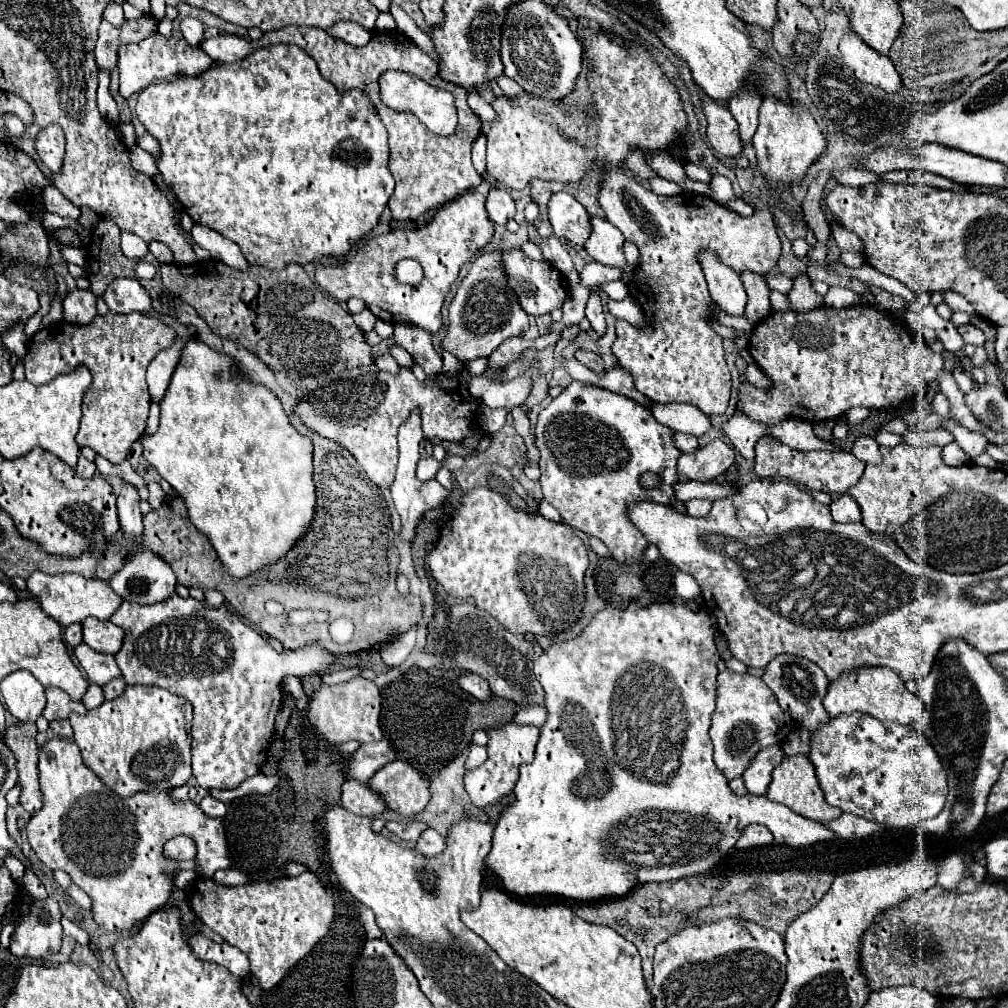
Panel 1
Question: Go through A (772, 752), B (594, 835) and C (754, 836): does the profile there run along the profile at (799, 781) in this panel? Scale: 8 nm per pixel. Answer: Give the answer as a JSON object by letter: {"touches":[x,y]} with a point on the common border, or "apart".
{"A":{"touches":[770,775]},"B":{"touches":[792,810]},"C":"apart"}

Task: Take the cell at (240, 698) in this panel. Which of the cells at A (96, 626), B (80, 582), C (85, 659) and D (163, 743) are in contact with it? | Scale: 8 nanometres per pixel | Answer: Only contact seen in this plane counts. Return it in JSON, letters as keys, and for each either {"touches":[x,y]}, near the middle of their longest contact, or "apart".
{"A":{"touches":[123,632]},"B":{"touches":[116,610]},"C":{"touches":[117,665]},"D":{"touches":[192,713]}}

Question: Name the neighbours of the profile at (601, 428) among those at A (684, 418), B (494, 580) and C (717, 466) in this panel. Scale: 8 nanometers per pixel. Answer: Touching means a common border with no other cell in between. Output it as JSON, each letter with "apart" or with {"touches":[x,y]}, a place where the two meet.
{"A":{"touches":[659,422]},"B":{"touches":[574,528]},"C":{"touches":[676,464]}}

